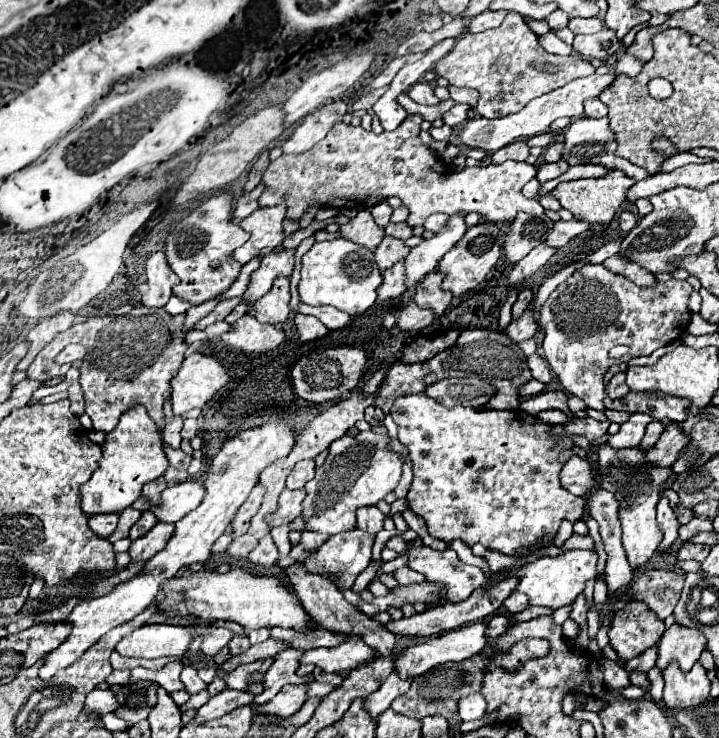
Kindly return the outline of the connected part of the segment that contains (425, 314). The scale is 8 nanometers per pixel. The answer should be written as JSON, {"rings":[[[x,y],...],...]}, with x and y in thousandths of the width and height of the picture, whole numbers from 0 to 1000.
{"rings":[[[570,409],[559,417],[556,431],[554,431],[554,442],[562,450],[584,450],[590,444],[595,444],[604,434],[604,423],[595,417],[584,417],[579,409]]]}

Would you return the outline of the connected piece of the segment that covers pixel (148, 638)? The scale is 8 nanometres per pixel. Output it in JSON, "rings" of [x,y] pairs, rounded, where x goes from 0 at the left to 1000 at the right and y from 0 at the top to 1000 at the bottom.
{"rings":[[[211,846],[175,859],[161,873],[161,883],[167,889],[181,889],[181,892],[250,889],[261,881],[264,870],[267,862],[259,848]]]}

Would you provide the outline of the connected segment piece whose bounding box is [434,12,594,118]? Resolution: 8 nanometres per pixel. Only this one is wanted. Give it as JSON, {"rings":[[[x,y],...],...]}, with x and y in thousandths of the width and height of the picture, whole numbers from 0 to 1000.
{"rings":[[[704,19],[701,30],[687,38],[687,41],[676,41],[668,46],[654,46],[648,43],[645,49],[637,51],[631,68],[626,73],[620,73],[615,81],[606,84],[604,98],[615,106],[620,106],[629,117],[645,117],[645,119],[662,119],[668,125],[668,136],[665,136],[665,154],[673,160],[698,160],[709,152],[723,152],[740,133],[754,130],[759,125],[768,125],[807,103],[821,103],[826,100],[826,89],[804,76],[771,76],[762,73],[751,60],[748,60],[748,49],[726,30],[723,19]]]}

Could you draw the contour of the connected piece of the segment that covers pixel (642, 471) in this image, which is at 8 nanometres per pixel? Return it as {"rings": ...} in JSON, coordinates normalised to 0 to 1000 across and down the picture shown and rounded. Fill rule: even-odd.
{"rings":[[[834,602],[829,607],[829,650],[832,659],[848,664],[862,680],[862,710],[865,710],[865,737],[873,751],[876,767],[885,772],[898,764],[921,734],[921,721],[912,707],[912,683],[924,667],[924,656],[932,648],[935,637],[921,634],[915,629],[904,629],[898,623],[898,610],[890,604],[873,610],[854,610],[846,602]]]}

